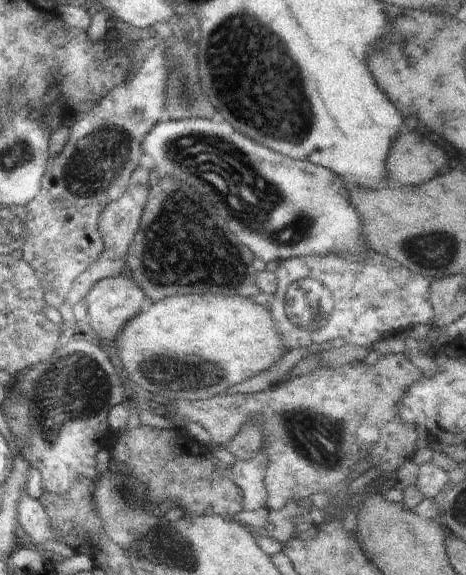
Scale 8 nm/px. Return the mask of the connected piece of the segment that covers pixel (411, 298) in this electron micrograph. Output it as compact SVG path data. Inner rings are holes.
M370 252L364 266L352 264L350 256L296 256L281 261L274 272L277 289L271 316L278 324L281 344L286 349L308 348L312 344L344 338L350 345L368 349L385 337L407 333L415 324L431 324L431 279L424 278L400 266L396 260ZM307 297L313 303L314 320L304 324L292 312L295 298Z

